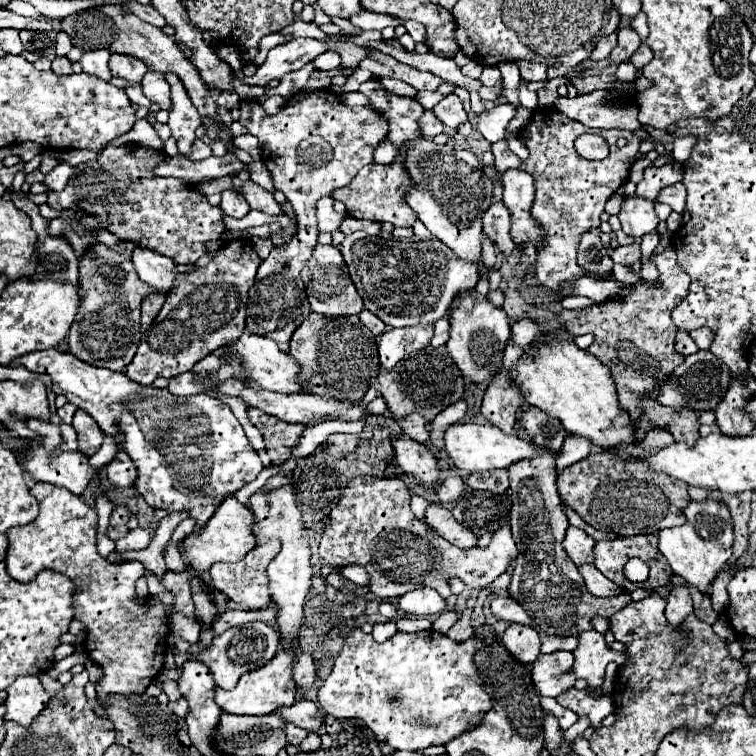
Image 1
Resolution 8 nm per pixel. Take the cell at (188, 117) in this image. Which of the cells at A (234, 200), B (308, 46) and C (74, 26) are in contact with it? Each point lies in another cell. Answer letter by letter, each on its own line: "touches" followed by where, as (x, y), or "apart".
A: apart
B: apart
C: touches (186, 92)

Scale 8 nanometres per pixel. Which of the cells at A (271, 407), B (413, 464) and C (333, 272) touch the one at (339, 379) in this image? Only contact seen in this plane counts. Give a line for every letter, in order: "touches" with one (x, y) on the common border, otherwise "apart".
A: touches (333, 397)
B: apart
C: touches (334, 316)

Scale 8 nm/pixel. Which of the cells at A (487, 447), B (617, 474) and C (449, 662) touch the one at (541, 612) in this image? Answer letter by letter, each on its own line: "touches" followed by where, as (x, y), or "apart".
A: touches (528, 458)
B: touches (557, 489)
C: apart

